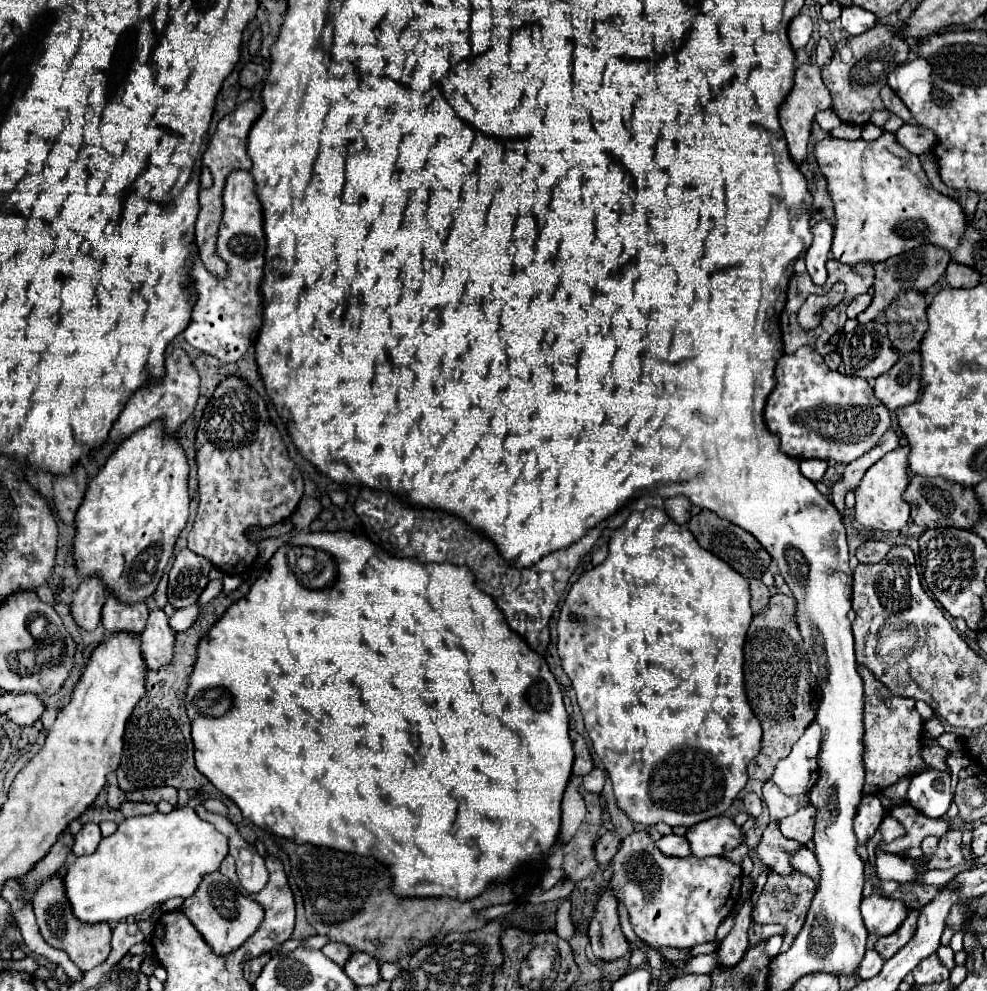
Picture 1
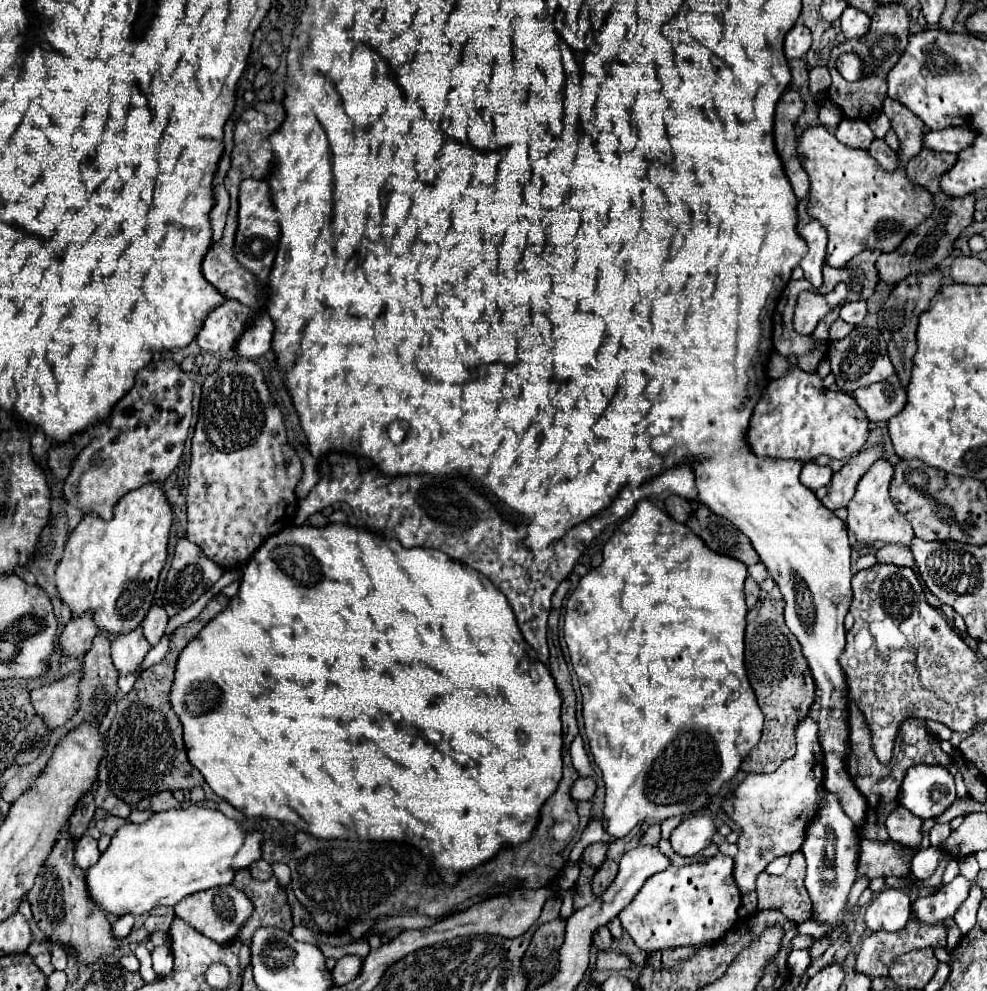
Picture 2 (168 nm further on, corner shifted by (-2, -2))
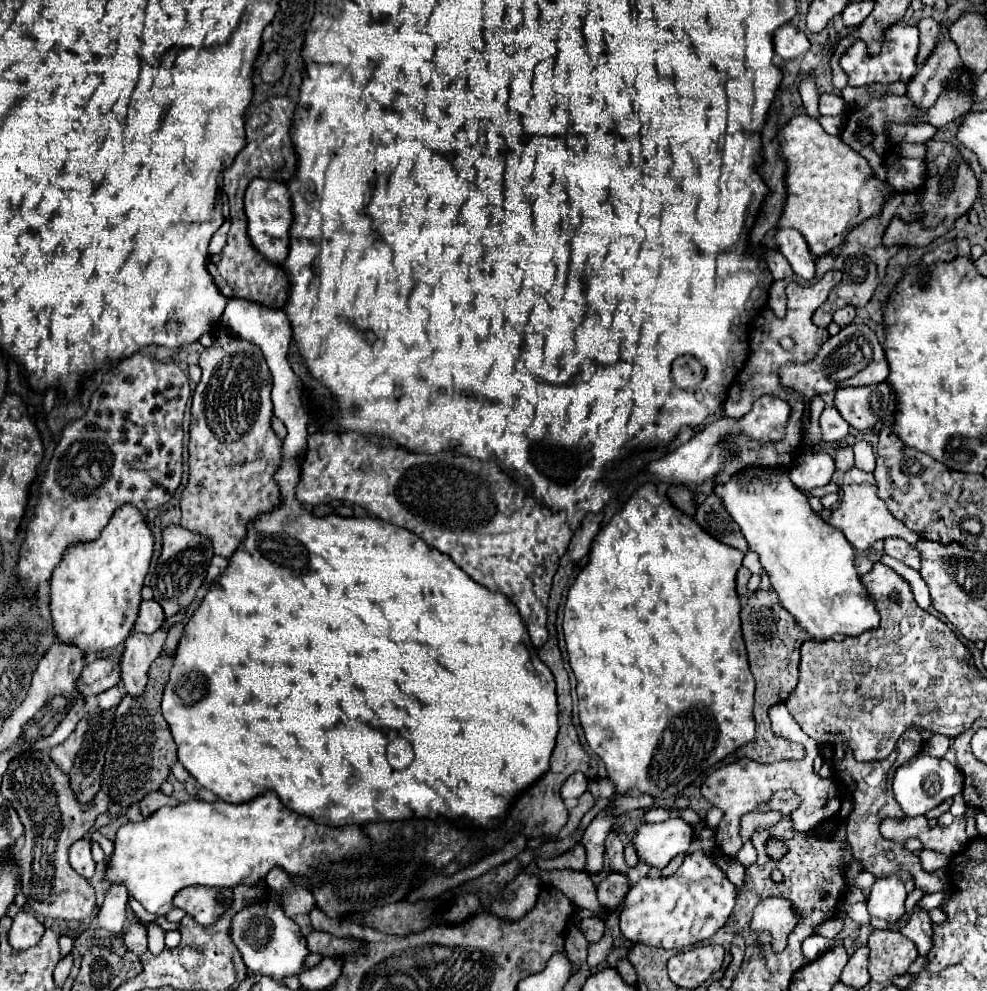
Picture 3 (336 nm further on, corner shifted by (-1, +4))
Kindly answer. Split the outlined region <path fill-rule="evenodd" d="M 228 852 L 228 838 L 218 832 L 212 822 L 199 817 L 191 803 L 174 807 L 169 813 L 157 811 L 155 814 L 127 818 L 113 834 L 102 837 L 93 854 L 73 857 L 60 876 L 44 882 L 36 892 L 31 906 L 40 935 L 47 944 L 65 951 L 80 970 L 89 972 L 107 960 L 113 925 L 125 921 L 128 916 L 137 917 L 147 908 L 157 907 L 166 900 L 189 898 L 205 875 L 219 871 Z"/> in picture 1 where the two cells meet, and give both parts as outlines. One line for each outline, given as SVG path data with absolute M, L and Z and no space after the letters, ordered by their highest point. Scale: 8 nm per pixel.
M190 803L169 813L157 811L123 820L113 834L102 837L93 854L73 857L60 878L77 920L115 925L166 900L189 898L205 875L219 871L228 852L228 838L199 817Z
M60 876L42 884L42 887L34 895L31 906L36 916L36 924L39 927L41 937L47 944L65 951L80 970L89 972L107 960L111 951L113 924L89 925L77 920L73 911L70 911L70 904L66 900Z

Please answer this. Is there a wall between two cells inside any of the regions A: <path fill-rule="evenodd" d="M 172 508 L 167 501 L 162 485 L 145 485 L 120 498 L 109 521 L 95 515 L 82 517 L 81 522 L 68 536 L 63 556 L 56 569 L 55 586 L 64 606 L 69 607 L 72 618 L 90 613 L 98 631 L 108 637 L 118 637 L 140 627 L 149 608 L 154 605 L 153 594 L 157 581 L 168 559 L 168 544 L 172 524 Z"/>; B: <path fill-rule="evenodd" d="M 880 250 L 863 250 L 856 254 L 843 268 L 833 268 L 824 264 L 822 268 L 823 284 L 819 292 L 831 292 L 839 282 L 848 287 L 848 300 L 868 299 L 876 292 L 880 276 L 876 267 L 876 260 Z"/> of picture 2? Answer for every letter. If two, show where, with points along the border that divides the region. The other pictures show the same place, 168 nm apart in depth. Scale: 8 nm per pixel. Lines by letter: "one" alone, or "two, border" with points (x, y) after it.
A: one
B: one

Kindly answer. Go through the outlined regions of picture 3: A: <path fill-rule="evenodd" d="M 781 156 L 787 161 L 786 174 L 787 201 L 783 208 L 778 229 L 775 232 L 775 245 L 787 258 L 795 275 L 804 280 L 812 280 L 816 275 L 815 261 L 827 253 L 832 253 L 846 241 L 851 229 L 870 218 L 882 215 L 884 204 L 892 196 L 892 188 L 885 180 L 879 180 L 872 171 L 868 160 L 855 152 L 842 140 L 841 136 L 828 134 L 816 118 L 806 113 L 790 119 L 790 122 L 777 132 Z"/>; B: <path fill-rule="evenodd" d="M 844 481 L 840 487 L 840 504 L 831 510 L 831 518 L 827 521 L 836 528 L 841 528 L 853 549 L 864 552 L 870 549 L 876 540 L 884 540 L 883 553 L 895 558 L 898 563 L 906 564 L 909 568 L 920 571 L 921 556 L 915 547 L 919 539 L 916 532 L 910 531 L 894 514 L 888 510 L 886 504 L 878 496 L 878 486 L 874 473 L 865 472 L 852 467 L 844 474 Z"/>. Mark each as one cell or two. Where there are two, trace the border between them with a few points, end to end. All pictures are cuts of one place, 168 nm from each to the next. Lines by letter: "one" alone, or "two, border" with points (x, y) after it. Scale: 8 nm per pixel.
A: two, border (778, 228), (796, 229), (805, 240), (810, 253), (816, 259)
B: two, border (884, 540), (890, 536), (902, 537), (914, 545)

